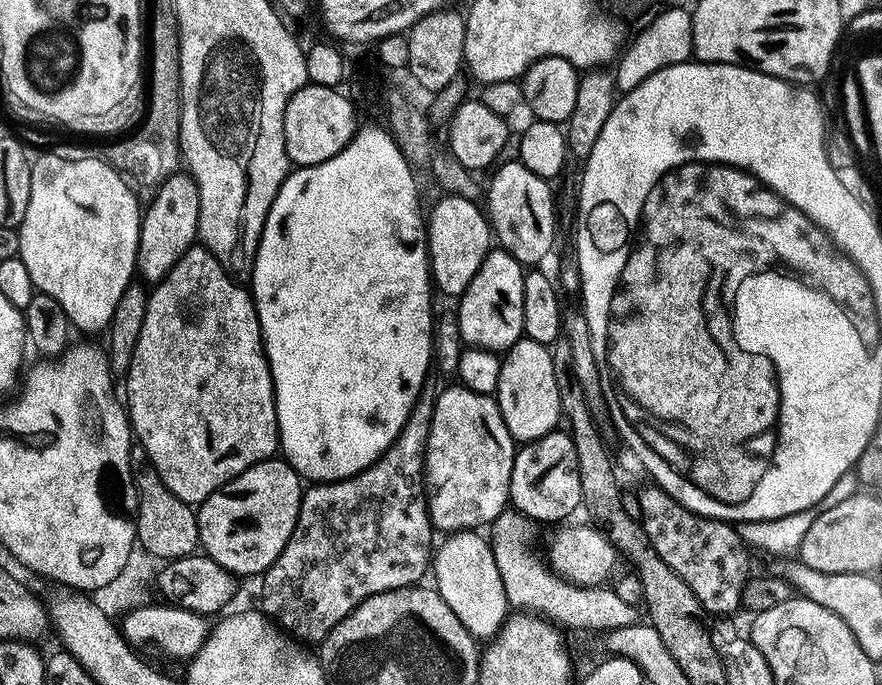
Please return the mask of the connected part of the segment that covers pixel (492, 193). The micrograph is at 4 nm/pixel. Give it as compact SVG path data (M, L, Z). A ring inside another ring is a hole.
M524 163L503 164L491 173L492 181L488 184L486 215L490 227L499 247L520 265L540 266L556 244L556 200L552 197L553 185L532 173Z

